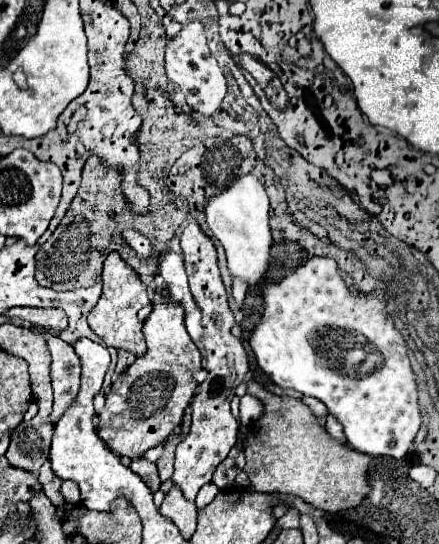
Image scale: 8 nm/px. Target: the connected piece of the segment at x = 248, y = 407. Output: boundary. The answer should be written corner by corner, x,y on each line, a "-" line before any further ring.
249,393
243,395
241,397
241,413
239,413
241,423
249,425
251,421
257,421
261,415
263,415
263,403

